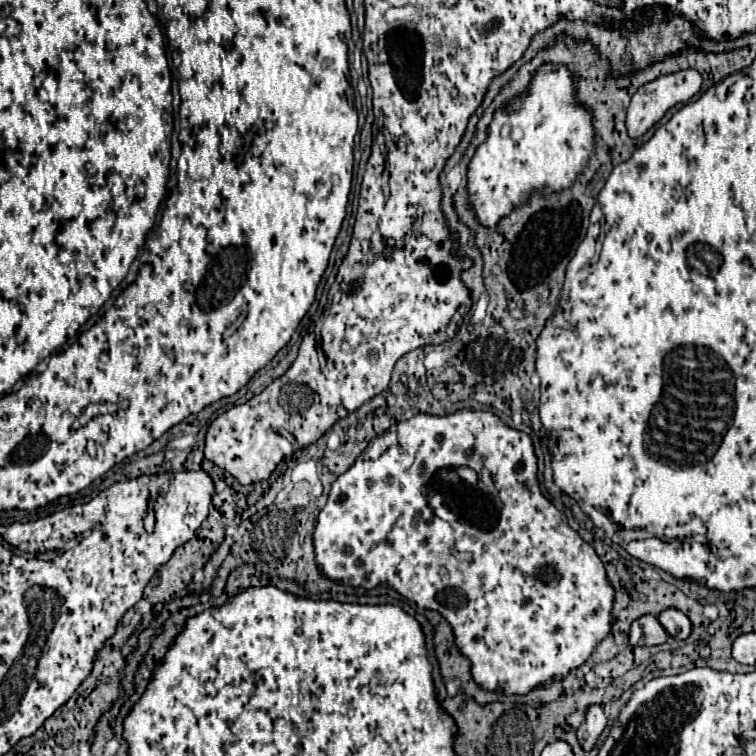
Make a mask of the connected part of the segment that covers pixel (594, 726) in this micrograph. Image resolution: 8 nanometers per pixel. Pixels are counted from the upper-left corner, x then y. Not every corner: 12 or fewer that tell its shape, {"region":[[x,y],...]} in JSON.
{"region":[[600,704],[586,708],[578,726],[578,742],[592,750],[606,726]]}

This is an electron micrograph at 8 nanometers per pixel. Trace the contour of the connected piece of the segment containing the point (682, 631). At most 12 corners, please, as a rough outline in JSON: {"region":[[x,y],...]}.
{"region":[[676,608],[658,614],[658,622],[674,638],[684,640],[690,620]]}

